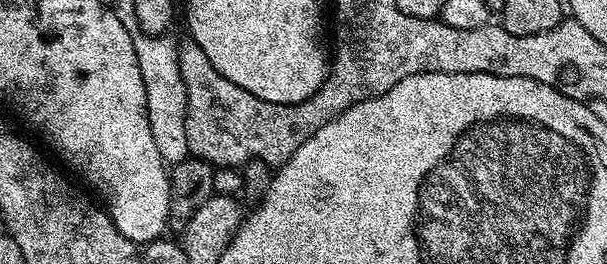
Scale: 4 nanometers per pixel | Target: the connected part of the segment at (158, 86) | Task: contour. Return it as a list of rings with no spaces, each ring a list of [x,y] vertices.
[[[135,17],[124,19],[124,28],[131,33],[134,41],[134,53],[138,53],[138,69],[142,69],[142,85],[146,85],[146,105],[148,106],[148,120],[150,129],[156,140],[163,140],[163,135],[183,136],[184,133],[184,106],[186,105],[186,85],[182,81],[180,68],[180,47],[171,39],[168,33],[162,35],[145,35],[141,31]]]

